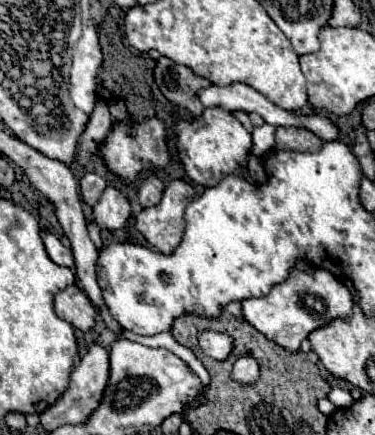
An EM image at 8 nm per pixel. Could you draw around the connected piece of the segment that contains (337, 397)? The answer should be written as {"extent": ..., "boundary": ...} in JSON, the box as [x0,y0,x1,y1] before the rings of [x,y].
{"extent":[328,388,354,408],"boundary":[[[334,388],[328,394],[328,399],[338,408],[348,408],[352,402],[354,402],[354,398],[350,396],[350,392],[348,390],[342,390],[342,388]]]}

